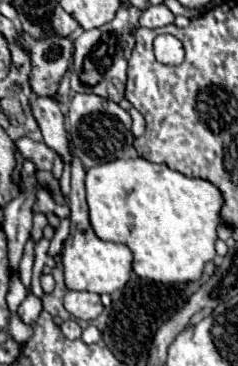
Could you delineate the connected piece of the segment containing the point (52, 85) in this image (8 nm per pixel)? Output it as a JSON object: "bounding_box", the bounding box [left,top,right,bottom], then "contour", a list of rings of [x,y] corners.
{"bounding_box":[29,35,73,97],"contour":[[[51,35],[29,39],[31,75],[29,85],[37,97],[55,97],[61,77],[73,59],[73,41],[69,37]]]}

